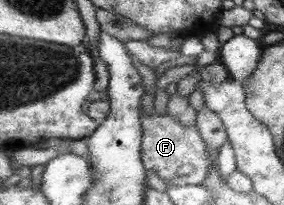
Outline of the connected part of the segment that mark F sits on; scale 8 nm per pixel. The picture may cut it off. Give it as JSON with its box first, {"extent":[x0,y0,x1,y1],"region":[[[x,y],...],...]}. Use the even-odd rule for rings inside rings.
{"extent":[143,111,211,186],"region":[[[168,111],[163,116],[143,113],[144,127],[143,163],[147,170],[153,171],[164,180],[167,186],[202,185],[211,171],[211,152],[207,151],[207,141],[199,128],[184,126]]]}

